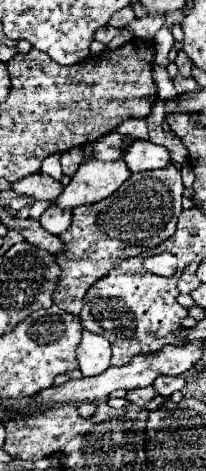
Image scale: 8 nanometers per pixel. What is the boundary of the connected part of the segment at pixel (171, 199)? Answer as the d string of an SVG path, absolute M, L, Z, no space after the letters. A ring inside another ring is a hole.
M168 163L168 167L164 169L132 175L116 191L116 199L112 201L106 199L100 205L76 207L72 211L72 225L68 227L68 231L64 231L64 235L60 235L64 253L56 255L56 263L60 265L62 273L52 301L64 311L80 315L84 293L92 283L104 277L120 261L148 253L176 233L178 215L182 211L182 191L184 185L180 171L172 163Z

